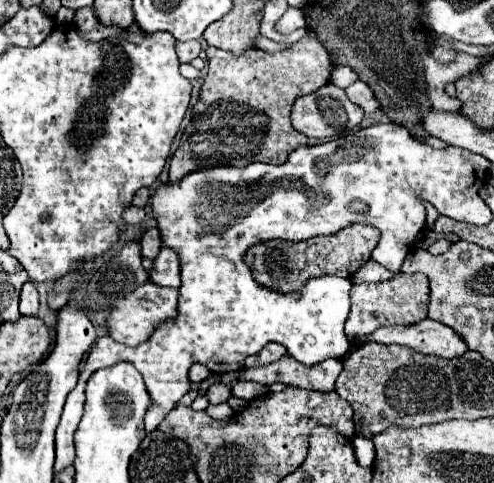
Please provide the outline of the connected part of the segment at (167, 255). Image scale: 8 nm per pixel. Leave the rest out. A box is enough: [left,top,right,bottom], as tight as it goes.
[150,247,180,289]

